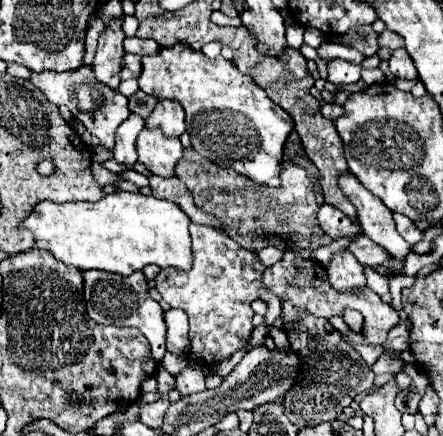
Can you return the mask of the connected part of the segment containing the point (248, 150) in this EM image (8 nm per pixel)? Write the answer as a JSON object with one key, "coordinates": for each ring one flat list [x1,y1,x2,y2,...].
{"coordinates":[[183,45,161,49,159,55,143,57,141,63,143,71,139,77,139,89,147,95,159,99,173,99,181,103,187,115,187,133,191,135,191,145,201,157,217,165,235,167,237,173,243,173,257,185,279,187,283,149,289,133,295,129,295,123,289,117,289,113,283,111,277,103,273,103,251,77,239,73,239,69,221,55,215,59,207,59,201,51,193,51]]}

